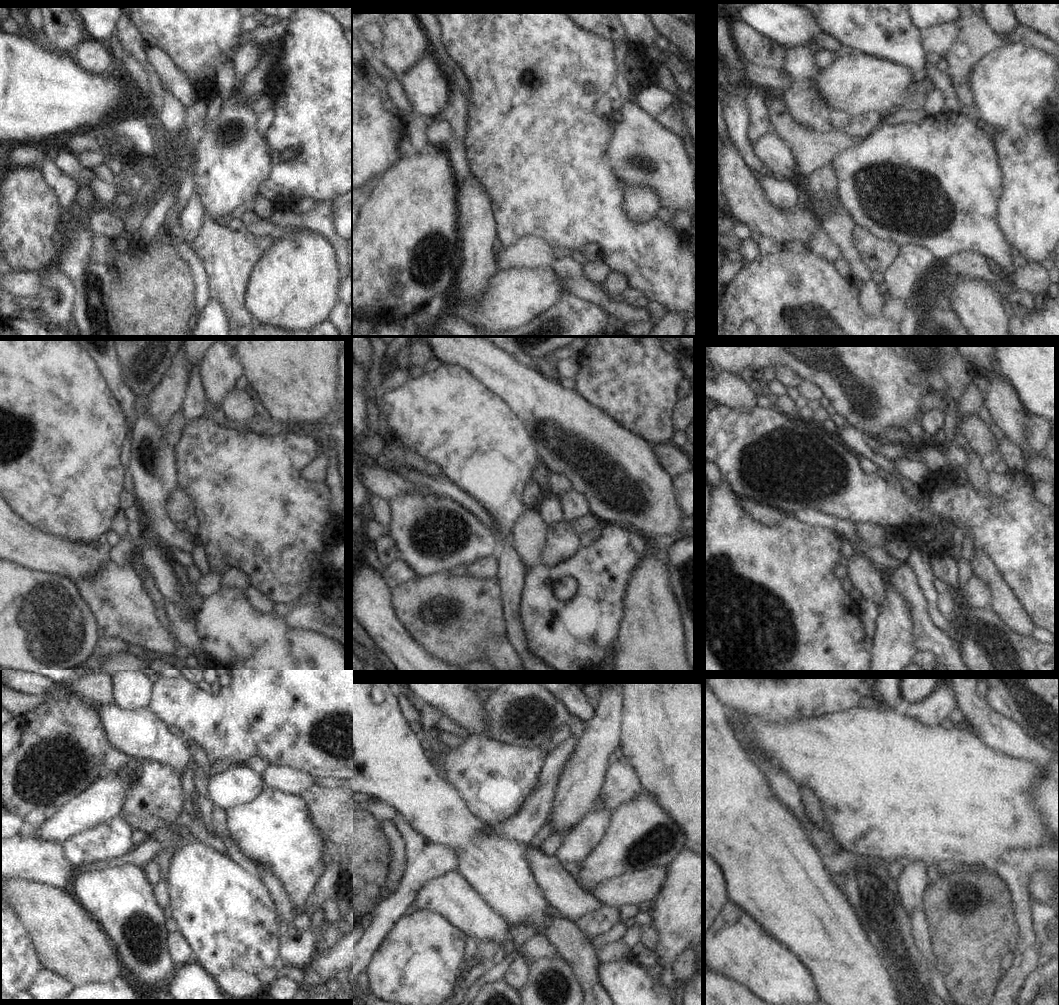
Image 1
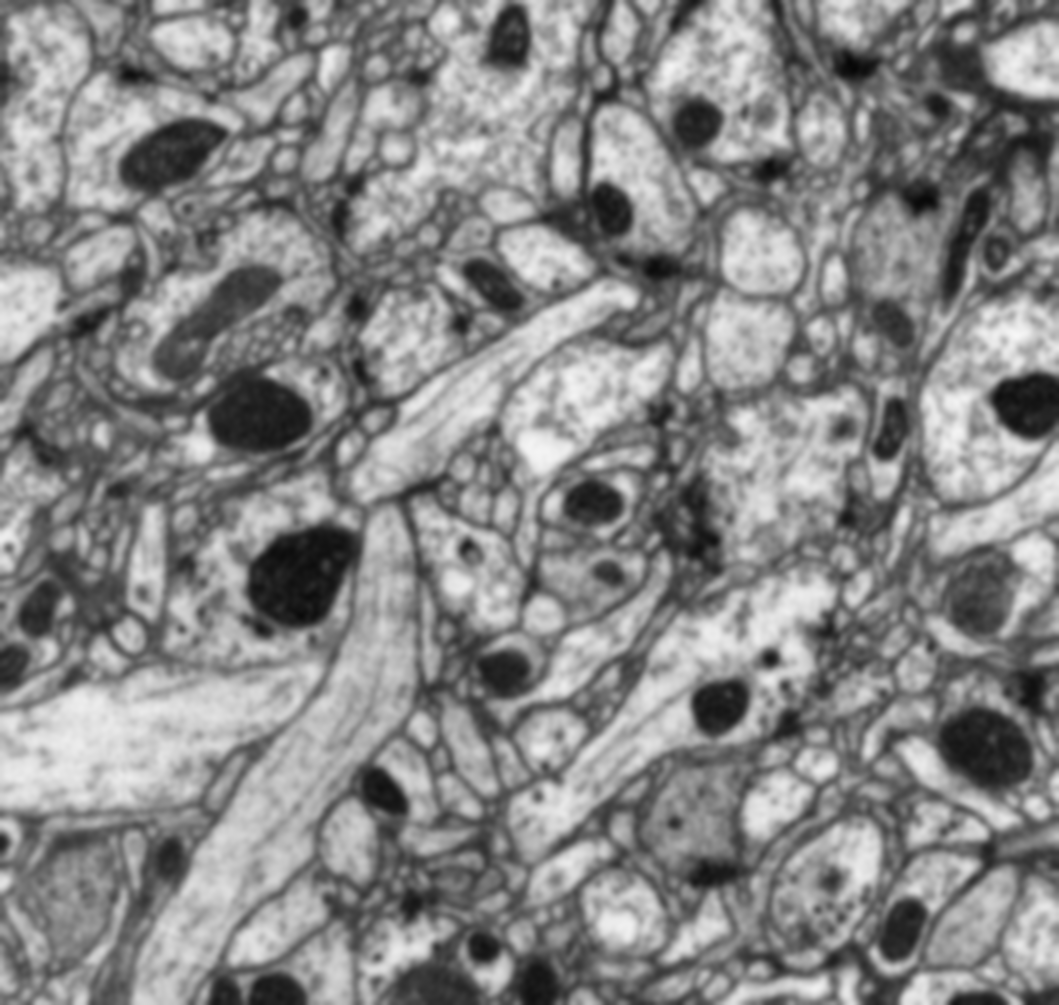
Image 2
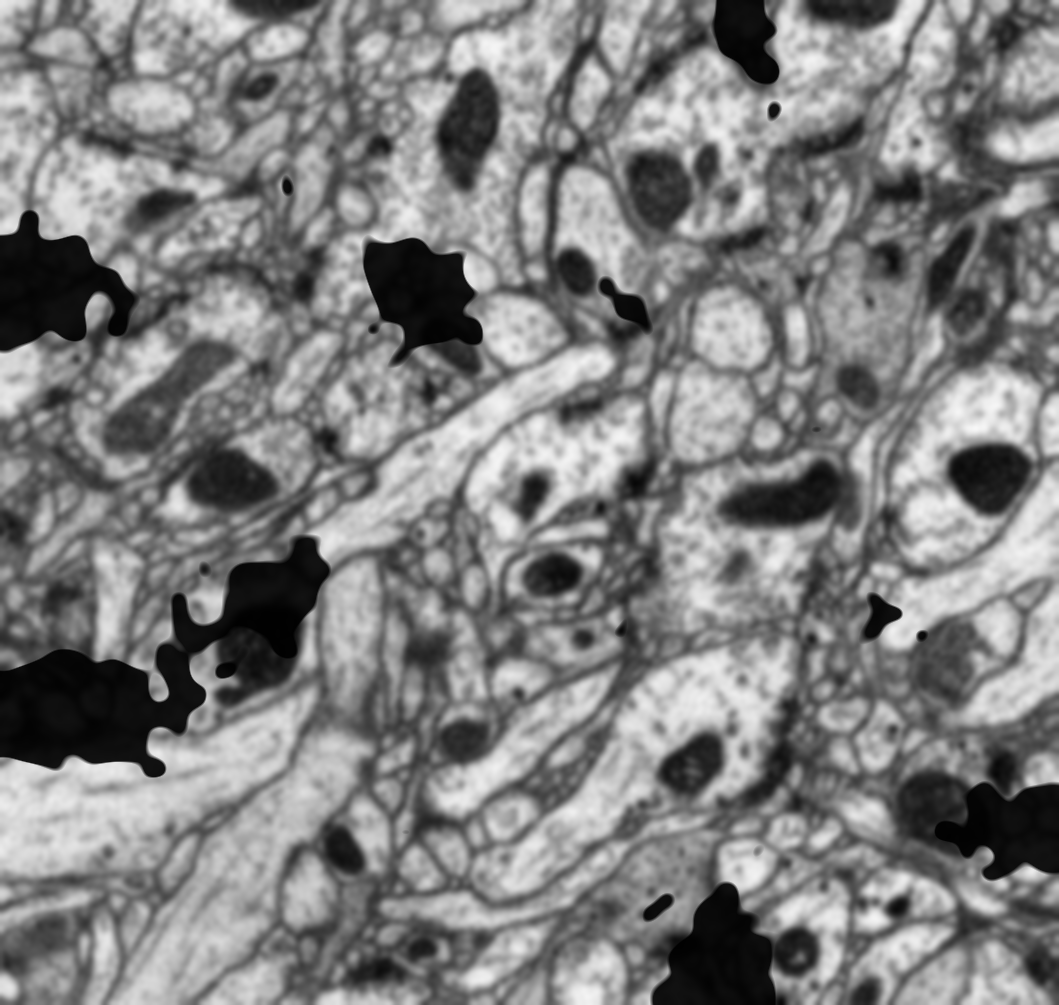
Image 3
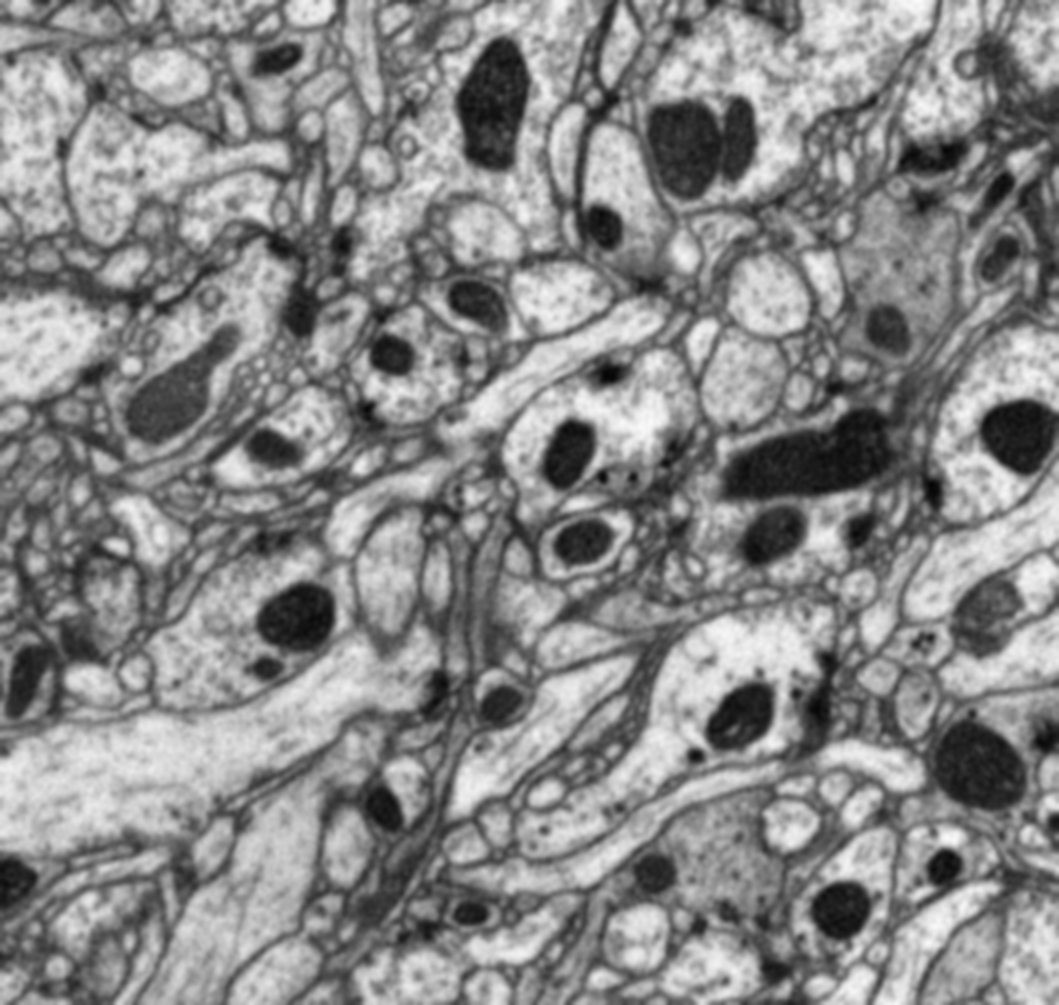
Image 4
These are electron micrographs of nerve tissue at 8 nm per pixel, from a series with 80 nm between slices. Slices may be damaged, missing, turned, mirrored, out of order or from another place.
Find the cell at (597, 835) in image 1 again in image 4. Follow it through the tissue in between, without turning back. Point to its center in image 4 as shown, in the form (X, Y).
(463, 845)

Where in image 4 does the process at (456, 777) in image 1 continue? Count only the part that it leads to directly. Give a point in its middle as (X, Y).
(548, 791)

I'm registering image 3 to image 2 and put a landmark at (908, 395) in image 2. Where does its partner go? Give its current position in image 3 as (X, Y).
(876, 465)

